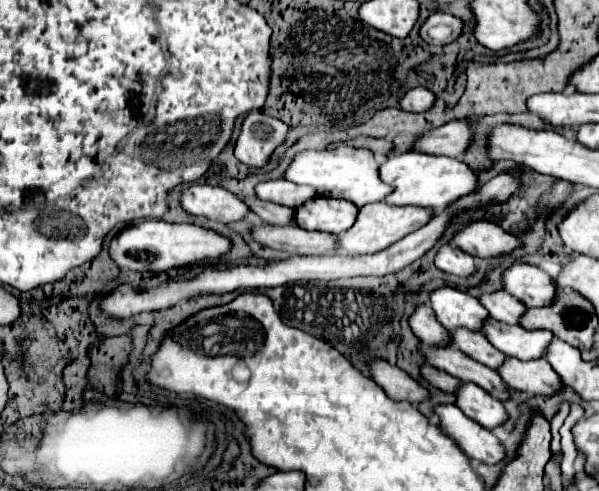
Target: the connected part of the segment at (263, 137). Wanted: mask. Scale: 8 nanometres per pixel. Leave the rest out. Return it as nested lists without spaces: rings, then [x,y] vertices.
[[[253,110],[245,116],[235,142],[235,158],[247,166],[263,166],[269,154],[285,140],[289,126],[281,120]]]

